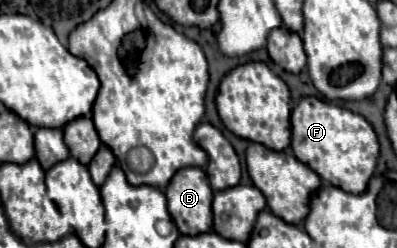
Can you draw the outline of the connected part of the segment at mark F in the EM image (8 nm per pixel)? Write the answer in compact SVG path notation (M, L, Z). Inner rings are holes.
M302 97L292 109L292 153L296 159L312 167L324 183L340 187L348 193L364 193L374 173L380 145L372 125L350 109L330 105L318 97Z

